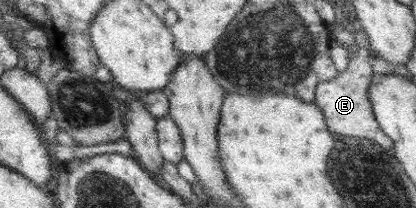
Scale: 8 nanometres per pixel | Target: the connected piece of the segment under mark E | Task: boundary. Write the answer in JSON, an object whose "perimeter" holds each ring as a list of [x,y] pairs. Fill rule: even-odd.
{"perimeter":[[[364,48],[354,49],[348,70],[341,71],[339,76],[330,82],[321,82],[317,88],[316,104],[327,118],[328,128],[338,137],[353,137],[354,140],[368,140],[392,148],[394,141],[386,134],[377,121],[369,90],[373,78],[378,76],[372,70],[373,52]]]}

